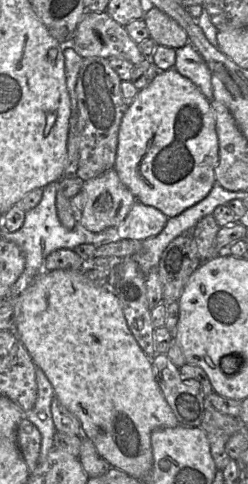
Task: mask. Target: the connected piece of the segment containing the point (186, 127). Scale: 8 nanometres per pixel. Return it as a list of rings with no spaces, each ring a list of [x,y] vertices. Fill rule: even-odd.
[[[176,69],[159,71],[152,82],[140,90],[126,109],[118,132],[114,169],[136,201],[152,206],[173,218],[199,203],[216,183],[219,143],[210,101],[200,89]]]

